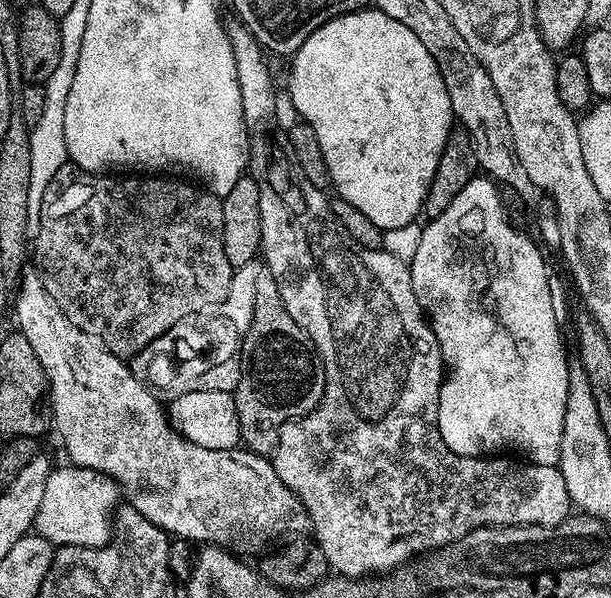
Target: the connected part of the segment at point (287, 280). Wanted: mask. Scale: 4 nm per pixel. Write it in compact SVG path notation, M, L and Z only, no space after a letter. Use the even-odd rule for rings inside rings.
M240 20L228 23L225 31L231 44L231 52L235 56L235 76L239 80L239 100L243 100L245 131L249 137L247 170L259 184L260 253L263 258L265 254L265 262L269 265L266 266L267 273L271 275L279 288L283 308L287 308L287 312L291 312L291 320L295 320L295 324L299 324L307 332L307 336L313 342L313 347L317 349L317 354L325 366L325 391L319 404L309 414L281 425L281 431L277 433L277 447L273 450L271 461L279 480L283 480L283 484L287 484L287 488L291 488L295 496L299 496L303 508L307 508L312 537L323 552L323 556L327 556L330 571L336 572L343 578L380 576L406 565L414 557L413 546L429 546L425 548L449 546L455 540L467 536L467 532L484 526L557 526L560 522L564 522L570 517L571 503L567 484L563 484L563 476L557 466L540 466L528 460L514 460L509 456L464 458L451 452L451 448L443 444L439 432L439 392L443 381L441 349L437 343L437 337L433 334L433 327L423 317L421 305L413 291L407 263L391 256L383 249L360 249L355 244L355 240L347 236L343 224L339 224L339 220L333 215L330 199L328 197L325 199L326 191L322 187L311 184L311 180L307 180L297 159L286 149L287 142L283 137L283 131L277 127L275 120L275 96L279 90L278 87L273 87L275 74L269 68L263 48L258 45L253 34Z

